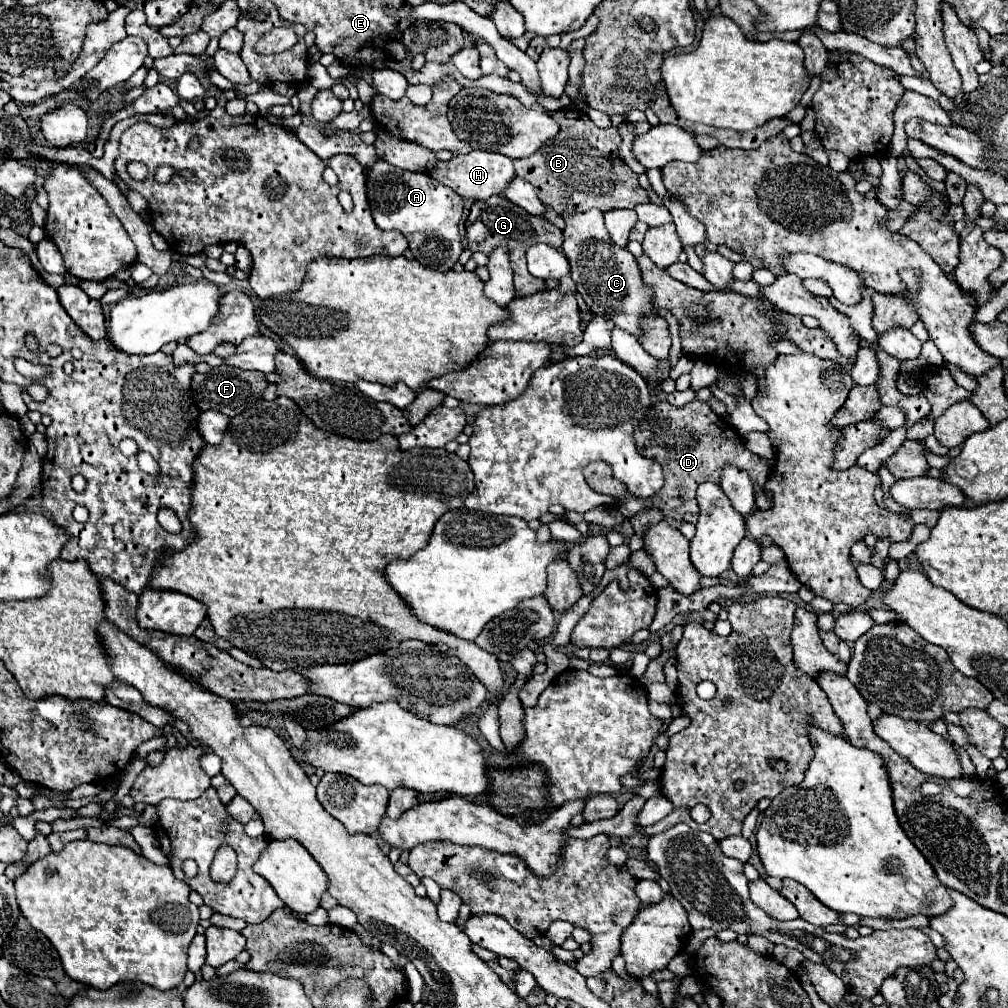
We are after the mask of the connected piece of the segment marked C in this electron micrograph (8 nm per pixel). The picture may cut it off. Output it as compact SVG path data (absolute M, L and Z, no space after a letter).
M600 209L566 213L562 251L570 261L570 277L576 283L576 291L582 295L590 311L594 315L610 317L616 327L640 337L640 315L642 311L654 309L654 303L650 303L650 289L642 285L634 255L628 249L610 243Z

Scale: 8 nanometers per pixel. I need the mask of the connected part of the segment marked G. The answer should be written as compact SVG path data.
M494 195L486 201L474 201L468 221L466 221L466 239L472 251L480 251L490 255L496 247L508 247L510 263L514 269L514 281L518 289L518 273L524 275L526 271L526 249L528 245L536 243L548 243L548 245L562 245L562 231L548 223L544 217L536 217L520 209L518 205L506 201L502 195Z

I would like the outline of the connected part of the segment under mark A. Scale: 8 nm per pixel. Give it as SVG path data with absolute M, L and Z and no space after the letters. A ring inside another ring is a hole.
M380 159L368 169L368 201L376 225L380 229L402 231L414 259L424 267L446 273L458 263L464 251L458 229L464 203L450 187L432 179L428 173L404 171Z

